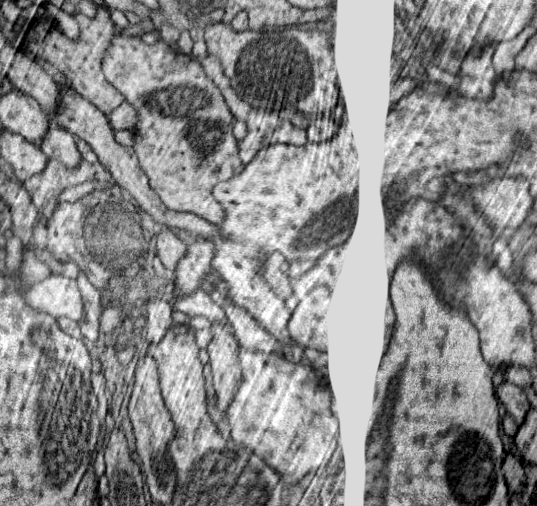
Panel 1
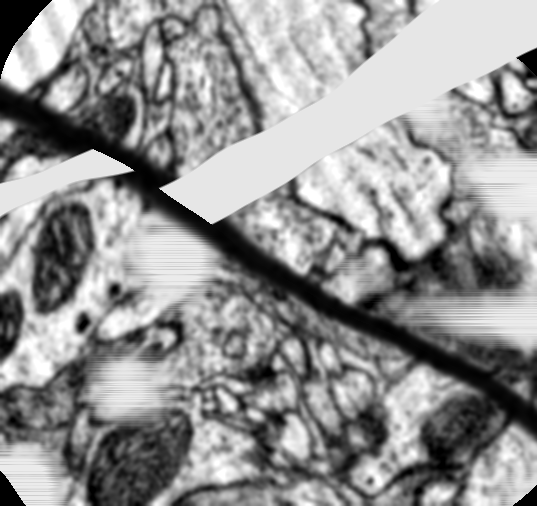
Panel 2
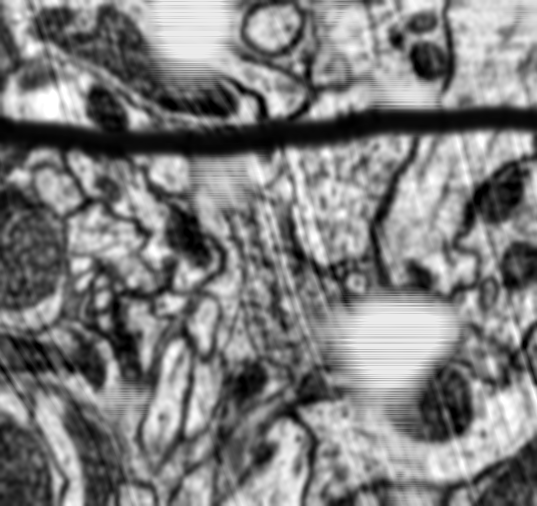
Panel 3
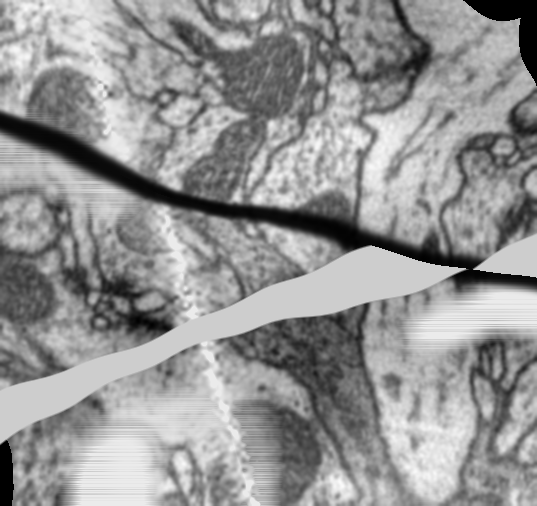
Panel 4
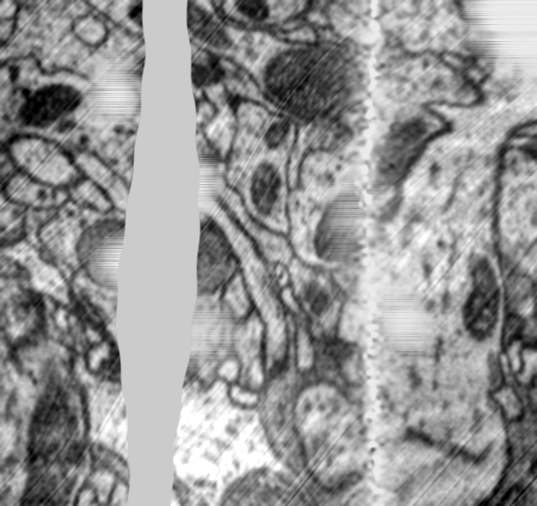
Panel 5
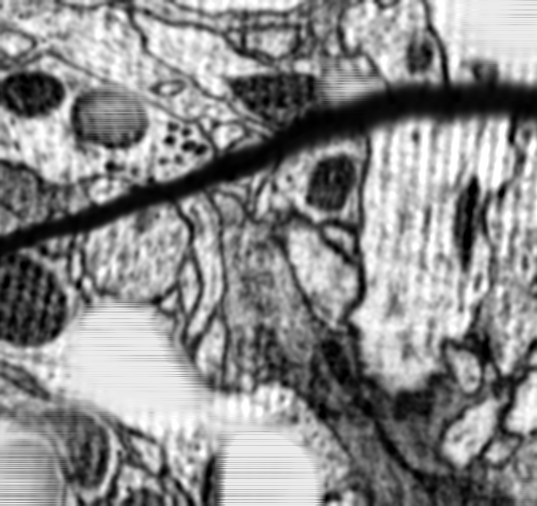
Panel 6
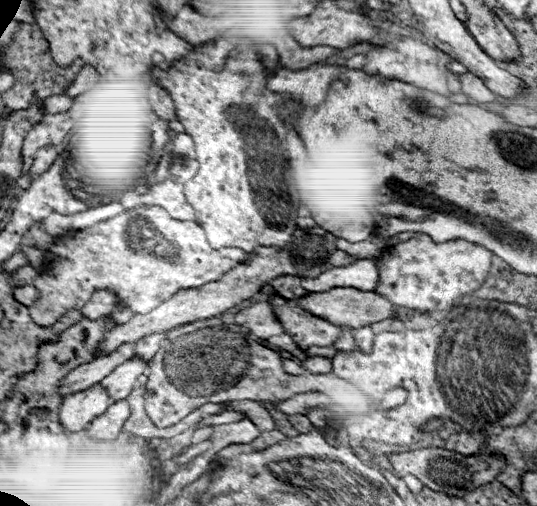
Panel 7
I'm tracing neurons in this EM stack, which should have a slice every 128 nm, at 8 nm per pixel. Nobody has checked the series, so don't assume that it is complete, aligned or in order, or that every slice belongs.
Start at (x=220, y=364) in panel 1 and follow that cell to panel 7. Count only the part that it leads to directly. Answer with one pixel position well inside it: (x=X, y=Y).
(x=349, y=306)

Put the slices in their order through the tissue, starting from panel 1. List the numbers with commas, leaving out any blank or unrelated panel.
1, 7, 5, 4, 6, 2, 3

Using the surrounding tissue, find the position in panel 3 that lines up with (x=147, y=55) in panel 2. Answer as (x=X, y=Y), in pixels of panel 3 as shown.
(x=347, y=90)

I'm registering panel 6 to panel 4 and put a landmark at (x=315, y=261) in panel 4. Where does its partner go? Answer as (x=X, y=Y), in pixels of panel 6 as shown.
(x=310, y=290)

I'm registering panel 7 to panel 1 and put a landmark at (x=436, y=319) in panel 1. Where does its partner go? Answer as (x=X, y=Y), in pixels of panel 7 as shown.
(x=375, y=139)

